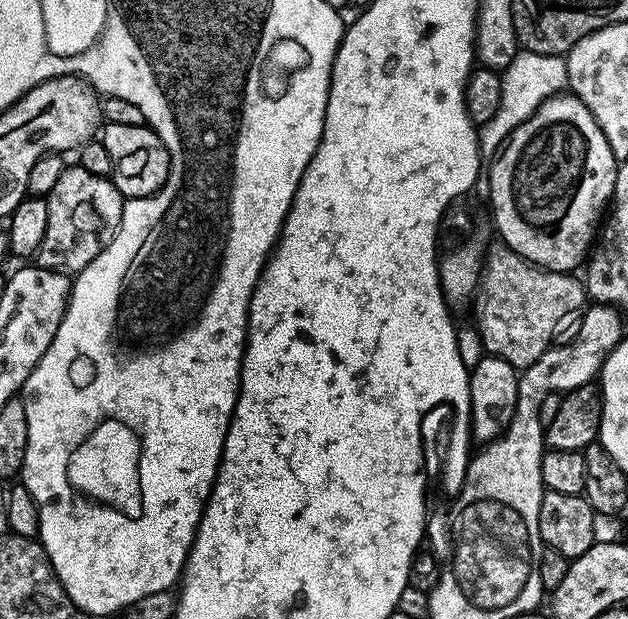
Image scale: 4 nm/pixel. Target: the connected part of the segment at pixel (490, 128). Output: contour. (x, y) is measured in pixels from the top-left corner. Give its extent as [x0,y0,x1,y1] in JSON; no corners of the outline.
[478,51,568,162]

